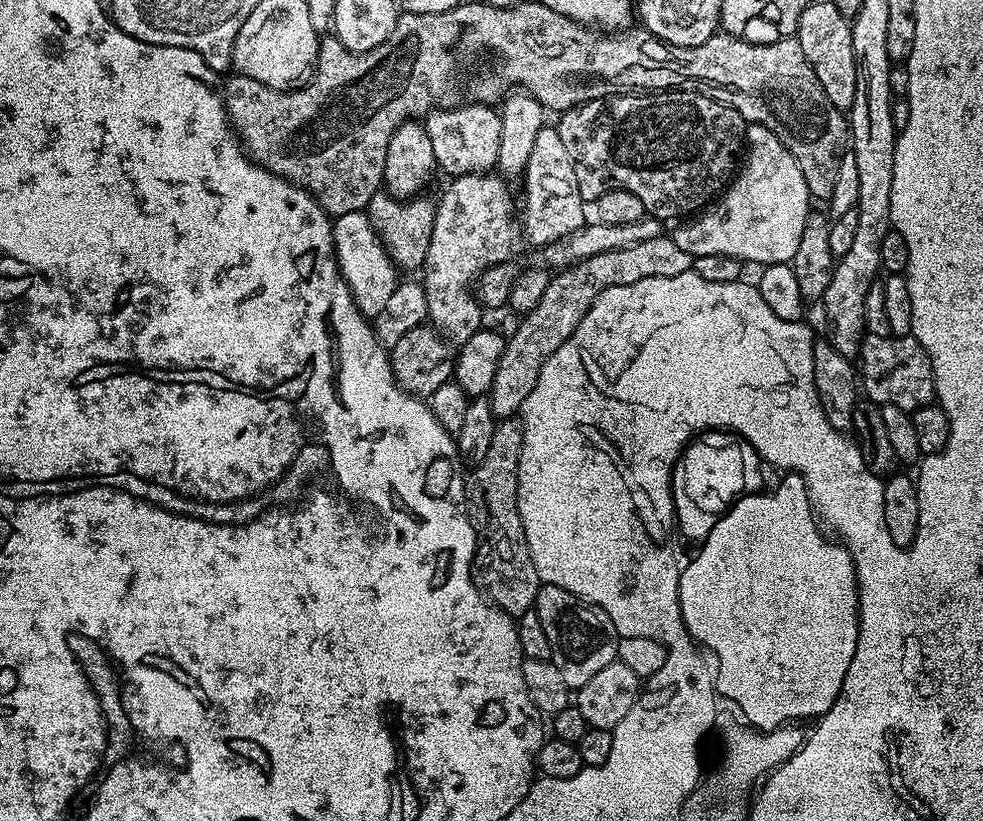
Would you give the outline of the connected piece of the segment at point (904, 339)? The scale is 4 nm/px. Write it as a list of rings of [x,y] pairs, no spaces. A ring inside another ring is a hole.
[[[911,334],[906,336],[865,335],[860,341],[858,353],[858,380],[862,392],[874,404],[898,406],[909,414],[925,404],[933,403],[936,387],[932,381],[932,367],[926,350]]]

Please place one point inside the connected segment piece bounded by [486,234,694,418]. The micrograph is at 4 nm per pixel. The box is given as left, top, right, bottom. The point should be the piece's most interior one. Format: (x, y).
(569, 294)

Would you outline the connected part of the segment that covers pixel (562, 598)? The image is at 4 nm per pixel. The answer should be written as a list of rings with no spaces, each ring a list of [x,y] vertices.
[[[541,584],[534,611],[546,629],[546,638],[550,638],[551,662],[558,666],[562,678],[566,678],[568,689],[578,690],[603,666],[615,663],[619,636],[613,619],[600,607],[588,604],[558,586]]]

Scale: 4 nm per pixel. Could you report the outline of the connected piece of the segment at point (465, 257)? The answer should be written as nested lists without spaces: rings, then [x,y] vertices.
[[[469,174],[467,176],[457,176],[451,181],[452,185],[444,192],[444,197],[439,197],[436,205],[436,217],[434,218],[434,234],[430,234],[430,250],[424,259],[422,269],[422,283],[426,290],[426,306],[428,307],[428,320],[431,327],[435,328],[445,340],[453,345],[459,346],[466,342],[466,338],[470,338],[470,334],[474,334],[485,323],[485,309],[482,307],[479,299],[474,295],[474,285],[479,281],[480,276],[490,266],[498,266],[505,263],[509,259],[508,256],[512,252],[512,247],[516,244],[516,224],[512,221],[512,196],[508,193],[508,188],[499,180],[499,175],[496,174]]]

